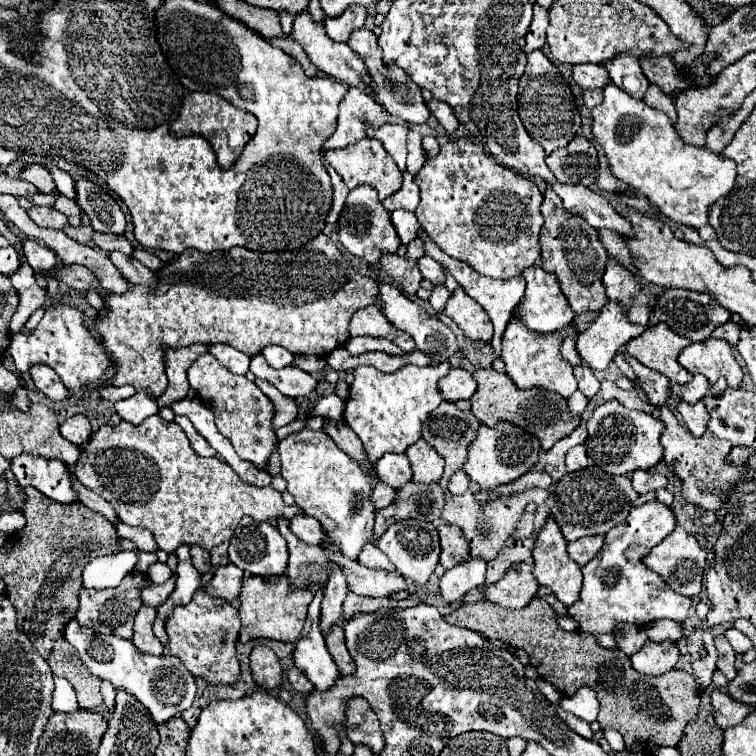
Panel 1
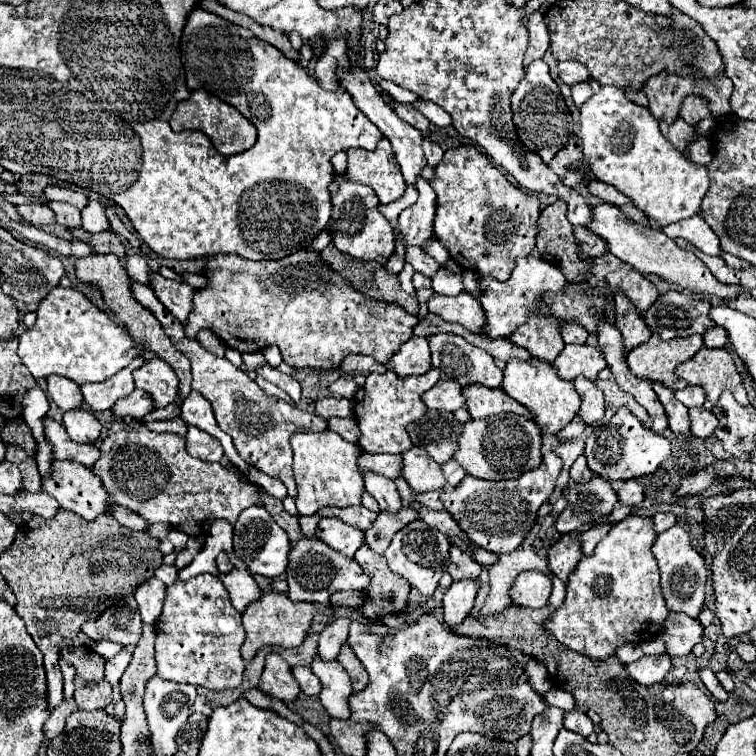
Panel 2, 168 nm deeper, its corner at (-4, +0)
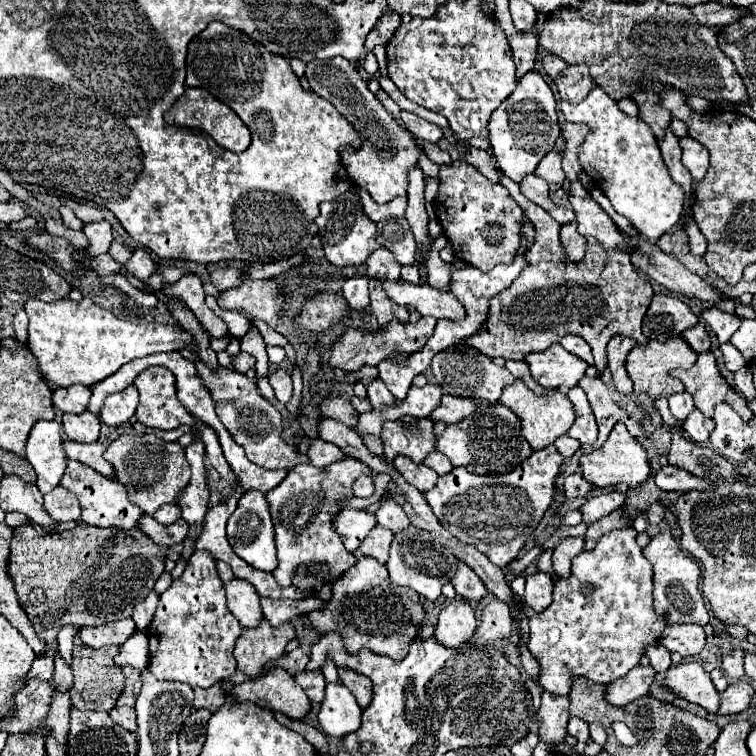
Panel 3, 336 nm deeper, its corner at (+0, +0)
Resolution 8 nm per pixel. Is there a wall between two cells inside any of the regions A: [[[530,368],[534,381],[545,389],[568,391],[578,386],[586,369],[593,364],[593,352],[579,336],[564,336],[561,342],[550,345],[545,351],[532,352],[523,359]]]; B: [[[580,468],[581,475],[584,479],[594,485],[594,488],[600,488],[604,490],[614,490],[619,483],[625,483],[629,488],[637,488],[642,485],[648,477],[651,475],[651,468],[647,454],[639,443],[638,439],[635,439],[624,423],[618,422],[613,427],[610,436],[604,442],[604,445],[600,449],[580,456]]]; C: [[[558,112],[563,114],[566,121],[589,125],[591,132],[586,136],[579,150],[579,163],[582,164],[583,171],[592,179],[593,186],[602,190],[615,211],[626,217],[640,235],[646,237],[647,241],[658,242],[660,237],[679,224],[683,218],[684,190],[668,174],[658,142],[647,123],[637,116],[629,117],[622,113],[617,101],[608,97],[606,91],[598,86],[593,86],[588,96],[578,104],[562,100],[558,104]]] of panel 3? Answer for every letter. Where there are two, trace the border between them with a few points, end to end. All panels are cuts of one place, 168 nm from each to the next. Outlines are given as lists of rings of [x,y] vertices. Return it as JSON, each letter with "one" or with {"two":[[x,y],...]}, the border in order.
{"A":{"two":[[561,342],[568,351],[578,356],[588,365]]},"B":"one","C":"one"}

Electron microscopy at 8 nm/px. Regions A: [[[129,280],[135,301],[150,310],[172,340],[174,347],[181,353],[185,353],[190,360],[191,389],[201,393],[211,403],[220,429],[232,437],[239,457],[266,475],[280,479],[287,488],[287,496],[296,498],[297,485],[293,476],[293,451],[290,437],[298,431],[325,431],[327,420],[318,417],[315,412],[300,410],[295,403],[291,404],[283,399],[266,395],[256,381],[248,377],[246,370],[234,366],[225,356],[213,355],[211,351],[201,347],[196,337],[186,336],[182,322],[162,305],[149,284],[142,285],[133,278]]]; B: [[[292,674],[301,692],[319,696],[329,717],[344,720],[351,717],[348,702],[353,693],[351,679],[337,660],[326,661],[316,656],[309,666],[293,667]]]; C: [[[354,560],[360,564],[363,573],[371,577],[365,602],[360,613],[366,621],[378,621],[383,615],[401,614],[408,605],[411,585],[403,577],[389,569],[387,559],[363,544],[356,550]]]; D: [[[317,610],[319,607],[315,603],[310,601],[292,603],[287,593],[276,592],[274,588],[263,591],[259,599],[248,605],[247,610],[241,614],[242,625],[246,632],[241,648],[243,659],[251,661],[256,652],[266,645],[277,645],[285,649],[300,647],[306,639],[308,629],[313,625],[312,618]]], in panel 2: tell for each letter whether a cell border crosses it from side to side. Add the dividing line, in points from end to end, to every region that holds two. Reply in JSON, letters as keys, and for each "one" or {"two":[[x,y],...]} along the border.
{"A":"one","B":{"two":[[309,665],[311,671],[321,684],[319,695]]},"C":"one","D":"one"}

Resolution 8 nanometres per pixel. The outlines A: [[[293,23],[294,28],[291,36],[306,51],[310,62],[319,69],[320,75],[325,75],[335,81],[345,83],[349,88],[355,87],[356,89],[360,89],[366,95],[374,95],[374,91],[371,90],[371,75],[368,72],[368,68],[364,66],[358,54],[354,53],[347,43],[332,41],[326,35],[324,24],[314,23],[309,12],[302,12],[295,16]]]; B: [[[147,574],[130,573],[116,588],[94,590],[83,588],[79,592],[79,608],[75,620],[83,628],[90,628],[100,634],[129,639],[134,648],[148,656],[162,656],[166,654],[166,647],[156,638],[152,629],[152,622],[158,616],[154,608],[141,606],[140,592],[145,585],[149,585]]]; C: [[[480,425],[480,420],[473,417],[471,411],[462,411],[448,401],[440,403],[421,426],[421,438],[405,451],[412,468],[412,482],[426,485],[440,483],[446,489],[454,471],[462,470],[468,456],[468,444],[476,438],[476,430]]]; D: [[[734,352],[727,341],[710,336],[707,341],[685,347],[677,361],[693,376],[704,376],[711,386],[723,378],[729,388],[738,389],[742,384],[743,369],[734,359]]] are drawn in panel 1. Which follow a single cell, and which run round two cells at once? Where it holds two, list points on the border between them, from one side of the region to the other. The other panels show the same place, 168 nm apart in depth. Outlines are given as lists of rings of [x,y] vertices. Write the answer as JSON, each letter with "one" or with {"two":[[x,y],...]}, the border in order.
{"A":"one","B":{"two":[[141,606],[134,618],[131,639]]},"C":{"two":[[421,437],[443,459],[443,473],[440,482]]},"D":"one"}

